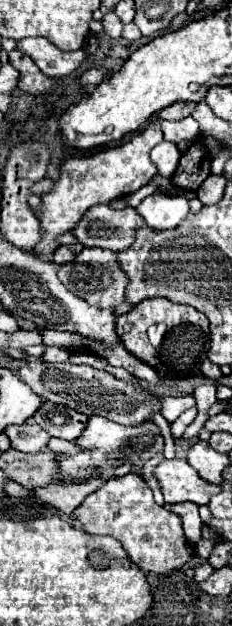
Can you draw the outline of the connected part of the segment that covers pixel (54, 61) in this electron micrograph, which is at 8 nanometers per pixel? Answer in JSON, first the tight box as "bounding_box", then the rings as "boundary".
{"bounding_box":[18,37,88,77],"boundary":[[[26,37],[18,43],[18,49],[32,57],[32,61],[40,67],[40,71],[48,77],[66,77],[76,71],[82,61],[88,57],[82,49],[64,53],[48,43],[44,37]]]}

